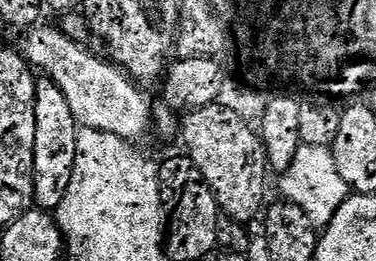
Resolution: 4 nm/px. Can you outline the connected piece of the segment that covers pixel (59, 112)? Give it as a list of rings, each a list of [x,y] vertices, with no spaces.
[[[49,78],[39,79],[35,83],[34,109],[36,110],[36,146],[33,150],[34,201],[44,210],[54,210],[62,200],[63,188],[71,181],[80,126],[69,109],[63,91]]]

